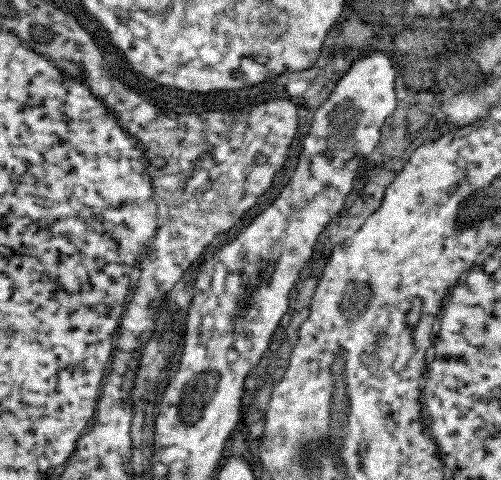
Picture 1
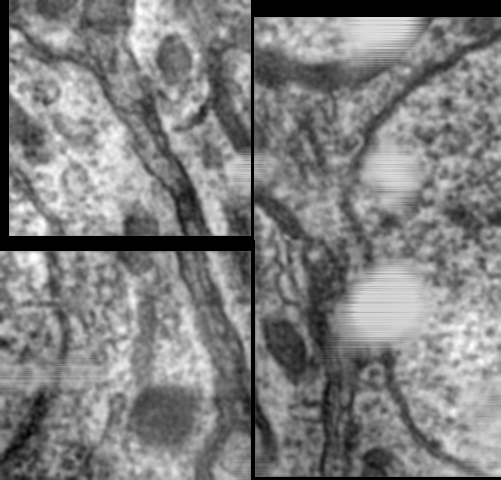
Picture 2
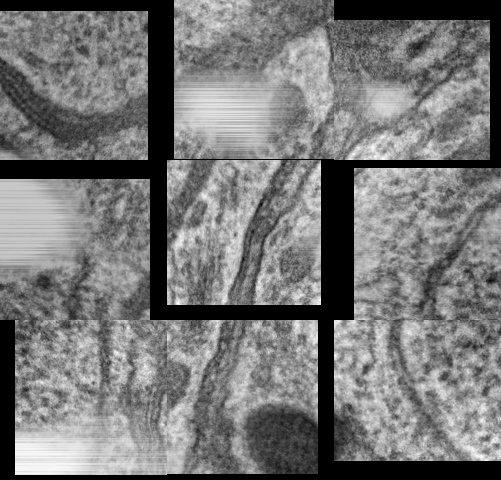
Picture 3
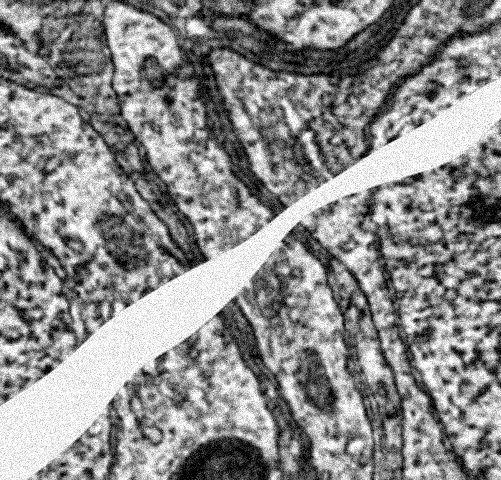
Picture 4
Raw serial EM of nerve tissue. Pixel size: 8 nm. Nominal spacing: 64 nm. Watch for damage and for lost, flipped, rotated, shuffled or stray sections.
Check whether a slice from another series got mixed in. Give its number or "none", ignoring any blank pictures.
none

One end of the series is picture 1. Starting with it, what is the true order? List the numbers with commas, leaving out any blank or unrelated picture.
1, 2, 3, 4

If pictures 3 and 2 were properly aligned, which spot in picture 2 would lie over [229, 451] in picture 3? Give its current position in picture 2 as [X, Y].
[220, 425]

